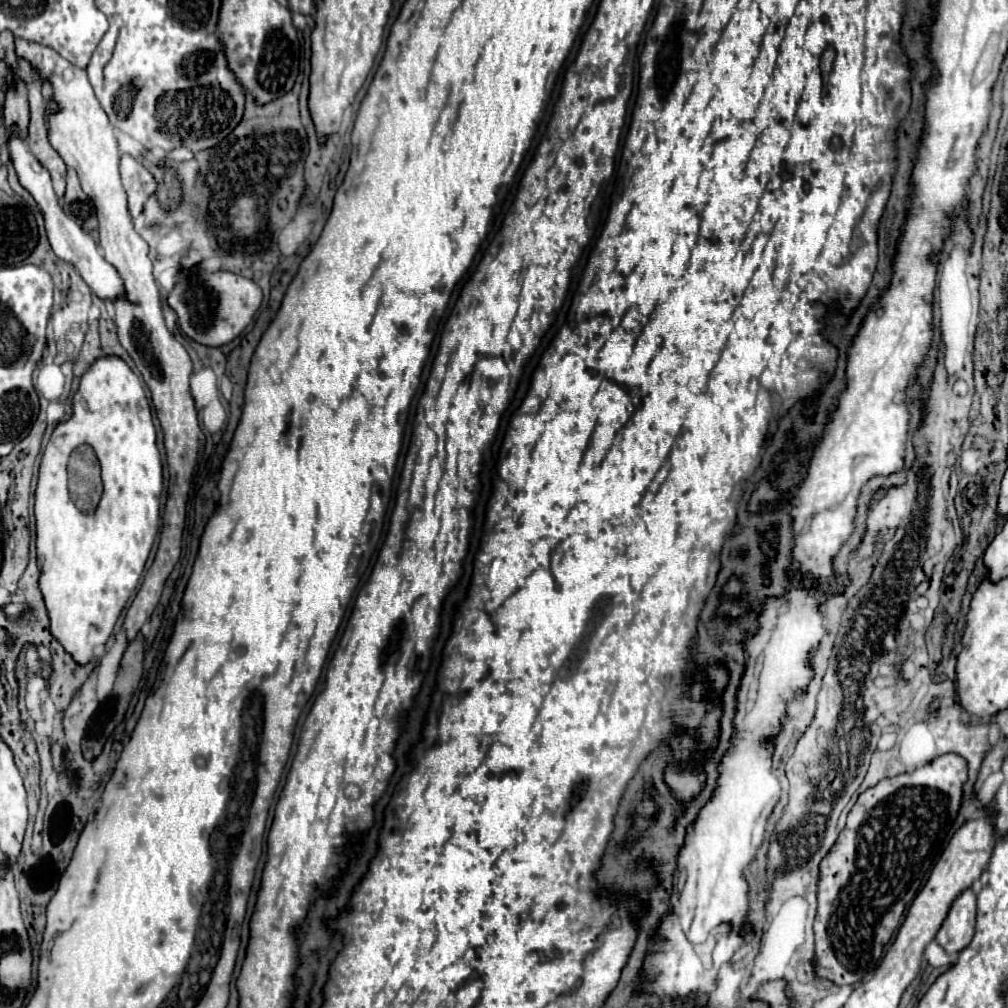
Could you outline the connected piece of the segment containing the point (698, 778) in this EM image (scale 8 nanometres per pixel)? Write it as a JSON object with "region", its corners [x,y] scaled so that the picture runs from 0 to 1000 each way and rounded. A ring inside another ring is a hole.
{"region":[[[669,761],[661,765],[661,777],[665,779],[665,783],[677,791],[677,793],[685,793],[688,791],[696,777],[698,777],[698,767],[673,767]]]}

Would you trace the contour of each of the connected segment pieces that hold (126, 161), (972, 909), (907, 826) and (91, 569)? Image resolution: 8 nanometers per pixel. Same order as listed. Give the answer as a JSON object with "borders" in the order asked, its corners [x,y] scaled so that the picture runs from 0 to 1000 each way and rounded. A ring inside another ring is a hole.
{"borders":[[[[121,154],[119,174],[121,174],[121,184],[125,188],[125,193],[127,193],[129,215],[135,217],[141,211],[147,195],[157,188],[157,180],[131,154]]],[[[958,882],[942,898],[942,904],[929,928],[931,936],[938,941],[940,947],[948,949],[950,943],[954,943],[964,934],[966,914],[968,914],[968,888],[964,882]]],[[[938,747],[929,755],[885,773],[873,775],[869,781],[853,789],[845,801],[839,820],[833,826],[827,844],[813,858],[812,906],[808,914],[810,926],[810,965],[829,977],[853,975],[875,951],[877,938],[893,920],[897,902],[907,894],[915,880],[919,862],[935,848],[940,824],[948,813],[954,777],[958,775],[958,755],[952,749]]],[[[103,352],[93,358],[91,364],[81,372],[71,402],[73,412],[54,426],[40,459],[34,501],[36,547],[40,563],[40,586],[50,612],[50,628],[77,660],[87,660],[93,654],[93,640],[103,640],[109,634],[123,600],[137,580],[153,541],[159,517],[161,459],[155,443],[155,428],[145,390],[139,382],[139,376],[119,354]],[[81,439],[87,439],[93,445],[101,463],[103,489],[91,511],[79,509],[67,497],[65,457],[69,449]],[[133,553],[141,553],[141,559],[133,559]]]]}

